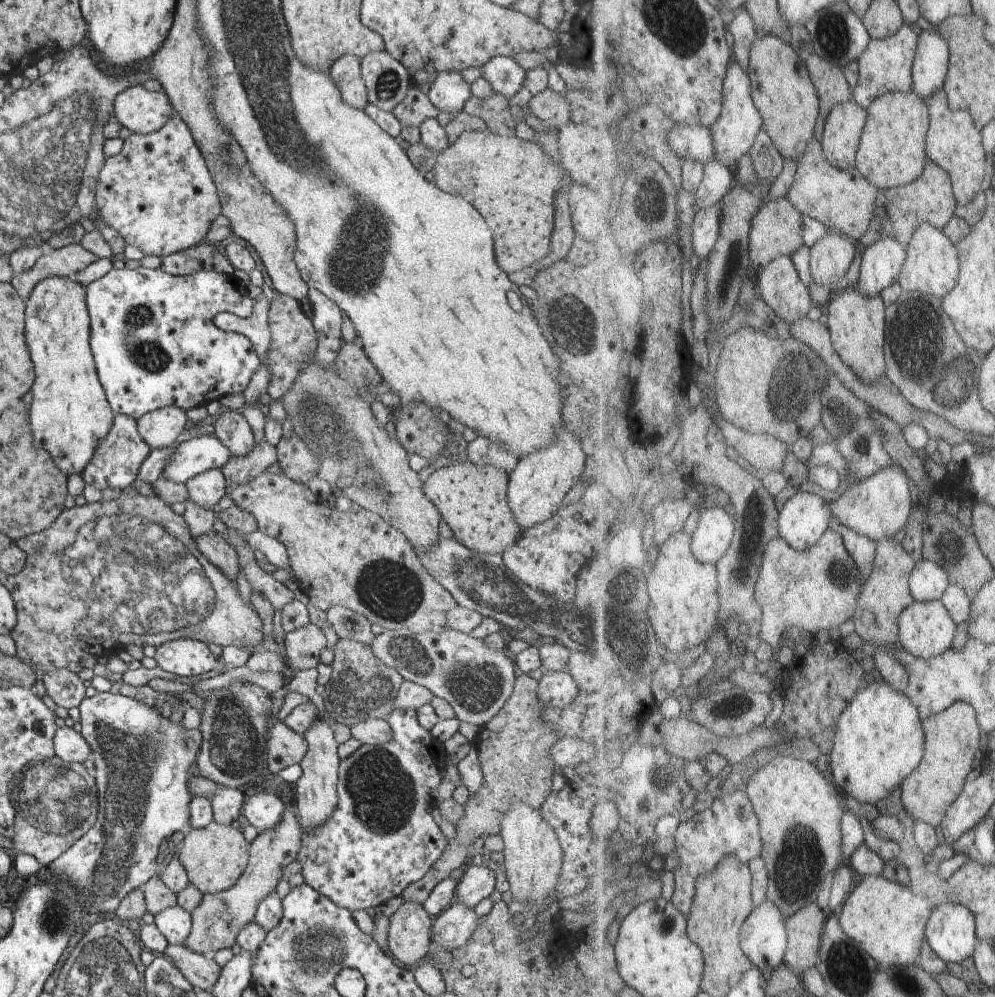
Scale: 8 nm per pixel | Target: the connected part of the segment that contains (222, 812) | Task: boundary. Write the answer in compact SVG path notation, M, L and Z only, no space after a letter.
M219 784L218 792L212 800L212 812L216 824L228 826L234 820L238 820L238 816L242 814L245 796L246 794L239 789L224 788Z

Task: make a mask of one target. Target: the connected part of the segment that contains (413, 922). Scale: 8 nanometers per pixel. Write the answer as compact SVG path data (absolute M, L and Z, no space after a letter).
M404 903L390 916L387 942L391 958L397 965L415 968L428 955L432 920L423 905Z

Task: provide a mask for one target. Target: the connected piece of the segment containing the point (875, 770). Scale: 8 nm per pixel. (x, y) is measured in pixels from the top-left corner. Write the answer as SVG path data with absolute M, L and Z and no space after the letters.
M886 680L875 682L858 694L858 698L840 719L837 743L831 760L835 780L845 794L854 796L862 804L880 804L921 767L927 753L927 742L925 718L910 695L900 692Z

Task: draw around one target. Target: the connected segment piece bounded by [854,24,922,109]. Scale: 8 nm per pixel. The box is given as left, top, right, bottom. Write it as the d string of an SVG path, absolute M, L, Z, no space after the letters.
M906 24L897 35L873 40L860 60L861 81L854 96L862 106L869 109L878 98L892 91L914 91L914 68L921 46L921 35L912 28L911 24Z

